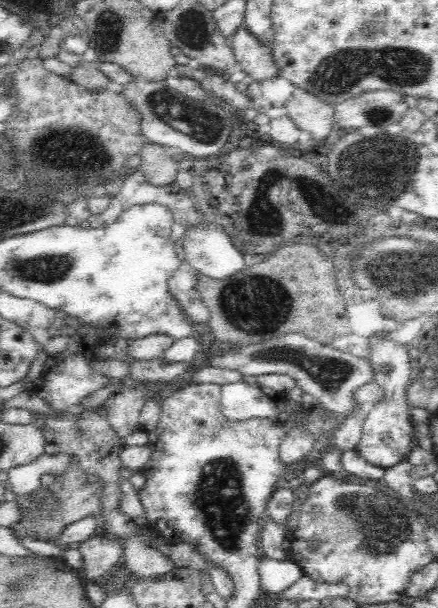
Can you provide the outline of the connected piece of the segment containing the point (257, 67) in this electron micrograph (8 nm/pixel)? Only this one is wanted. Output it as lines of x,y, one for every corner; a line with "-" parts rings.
243,22
236,28
230,41
235,64
253,79
253,83
261,84
264,80
280,76
280,69
271,55
271,47
251,34

